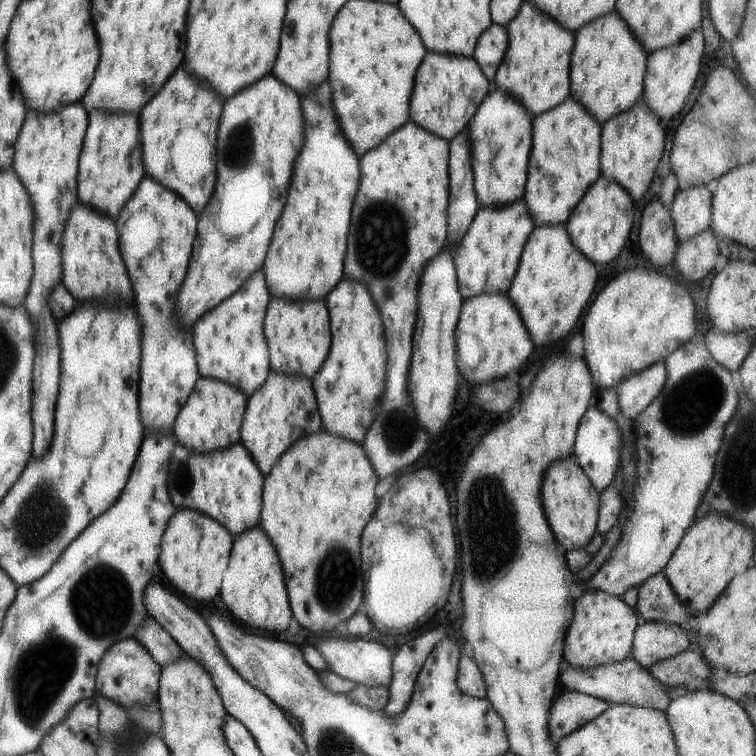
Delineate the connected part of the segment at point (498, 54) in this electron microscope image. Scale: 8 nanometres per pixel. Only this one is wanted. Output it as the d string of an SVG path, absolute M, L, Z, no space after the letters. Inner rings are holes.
M492 23L478 39L474 51L474 60L484 72L484 76L494 84L495 74L508 50L507 27Z

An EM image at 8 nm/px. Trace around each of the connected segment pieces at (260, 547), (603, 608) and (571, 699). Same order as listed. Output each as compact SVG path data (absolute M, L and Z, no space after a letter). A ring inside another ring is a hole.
M254 526L235 537L223 578L222 600L234 619L256 632L282 636L280 630L288 628L292 609L280 556L262 527Z
M586 590L580 598L574 600L574 612L568 632L564 637L564 656L572 668L596 668L602 664L616 664L621 660L630 658L633 647L633 636L640 622L633 607L624 602L623 598L610 596L602 590Z
M564 691L553 701L548 716L548 732L552 744L558 746L564 736L572 734L577 728L600 716L611 705L605 700L584 693Z

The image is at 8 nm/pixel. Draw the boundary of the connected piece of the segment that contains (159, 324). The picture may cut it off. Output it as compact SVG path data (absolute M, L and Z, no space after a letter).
M144 176L144 180L138 184L138 192L134 192L118 214L116 224L120 232L120 252L130 272L138 312L144 324L140 422L145 430L162 432L173 428L176 417L201 377L190 328L178 328L172 318L176 292L186 276L192 244L196 240L197 213L182 196L168 192L168 188L164 188L158 180L152 180L152 176Z

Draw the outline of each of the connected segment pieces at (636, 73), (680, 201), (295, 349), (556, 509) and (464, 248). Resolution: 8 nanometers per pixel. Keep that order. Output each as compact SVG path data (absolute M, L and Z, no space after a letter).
M616 11L608 12L575 32L572 62L570 62L570 96L600 122L606 124L612 116L632 108L644 90L648 52L630 32Z
M704 186L680 190L672 202L672 220L676 240L686 242L692 236L710 229L712 193Z
M272 298L263 324L270 368L286 376L306 376L312 380L328 358L331 347L331 324L326 300Z
M571 455L548 466L542 480L541 500L544 514L558 543L566 550L584 548L597 533L600 492L593 486L588 475Z
M522 200L506 204L502 208L484 208L480 206L476 216L464 234L464 238L454 249L454 266L458 288L462 300L478 296L482 292L504 292L506 294L516 274L524 245L534 230L534 220L528 212L528 206Z

